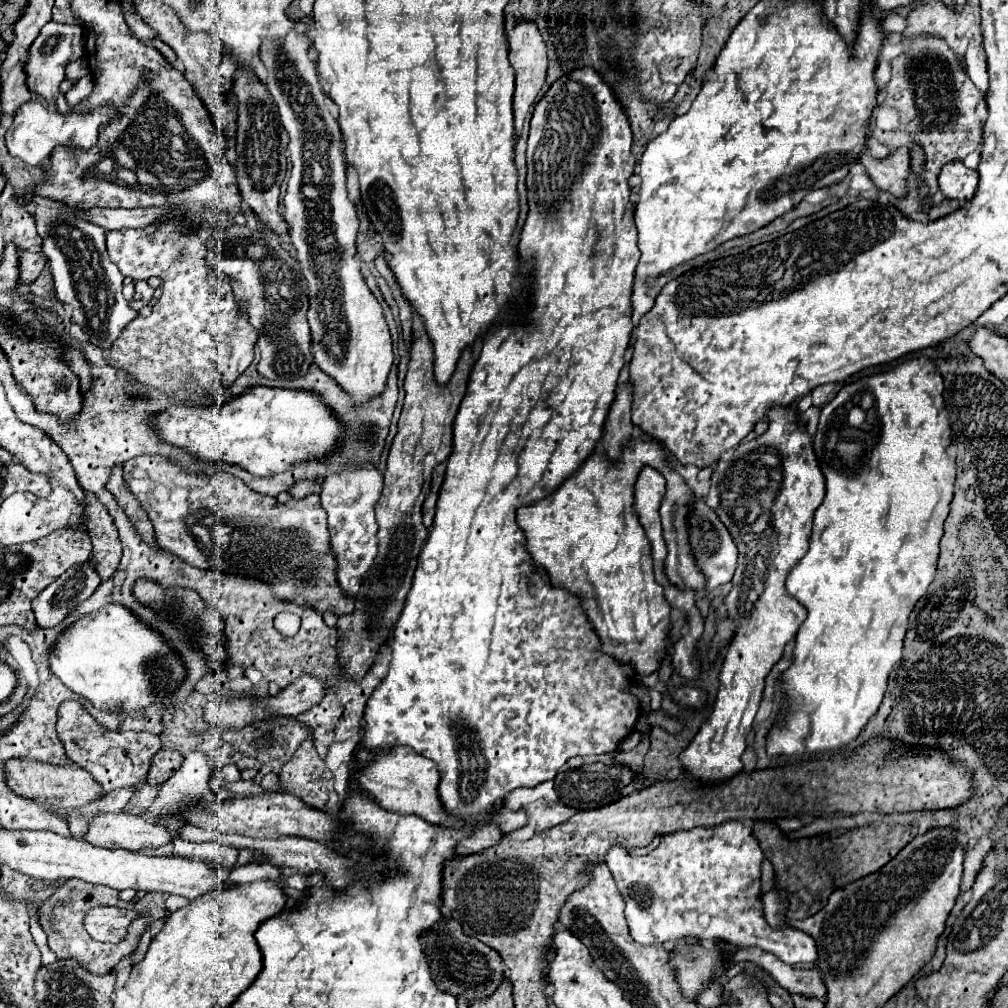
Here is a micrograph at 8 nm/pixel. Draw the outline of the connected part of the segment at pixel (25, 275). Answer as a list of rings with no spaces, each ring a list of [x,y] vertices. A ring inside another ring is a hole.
[[[20,252],[20,280],[24,280],[24,286],[32,284],[42,268],[46,268],[46,258],[40,252]]]

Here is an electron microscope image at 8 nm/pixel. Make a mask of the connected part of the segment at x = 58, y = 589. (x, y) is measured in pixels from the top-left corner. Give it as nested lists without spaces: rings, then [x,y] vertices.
[[[90,562],[82,566],[74,566],[66,570],[56,582],[46,586],[34,600],[32,610],[36,614],[36,624],[40,628],[58,626],[68,614],[76,610],[76,606],[98,588],[100,578]]]

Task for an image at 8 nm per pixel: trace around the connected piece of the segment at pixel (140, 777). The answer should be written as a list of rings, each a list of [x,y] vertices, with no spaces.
[[[66,700],[60,704],[58,708],[58,722],[56,722],[56,732],[60,742],[64,744],[66,756],[80,768],[84,768],[88,774],[92,774],[92,778],[96,782],[100,782],[104,794],[110,794],[116,788],[128,788],[132,786],[134,790],[140,790],[146,782],[146,774],[150,770],[150,760],[152,756],[162,748],[160,744],[160,736],[152,734],[152,732],[112,732],[104,726],[100,726],[86,710],[80,702],[76,700]]]

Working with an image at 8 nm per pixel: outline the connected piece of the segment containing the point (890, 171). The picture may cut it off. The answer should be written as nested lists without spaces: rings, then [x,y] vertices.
[[[866,148],[862,158],[862,166],[866,168],[872,182],[896,198],[904,198],[908,192],[908,174],[910,174],[910,154],[908,148],[898,148],[894,154],[890,154],[884,160],[874,160],[870,156],[870,150]]]

